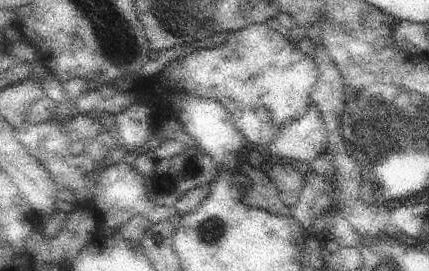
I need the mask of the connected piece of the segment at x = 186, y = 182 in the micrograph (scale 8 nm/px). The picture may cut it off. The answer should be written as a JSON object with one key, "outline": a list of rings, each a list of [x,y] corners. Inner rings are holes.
{"outline":[[[185,146],[180,155],[156,162],[153,176],[144,182],[144,191],[154,207],[173,207],[187,190],[209,184],[217,175],[215,161],[200,146]]]}

